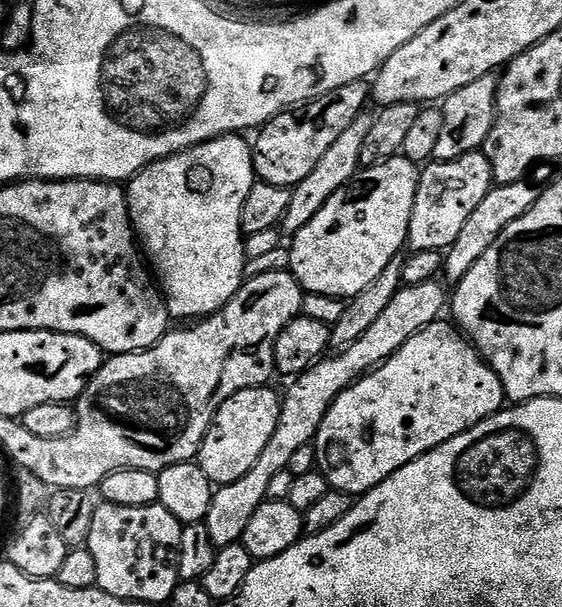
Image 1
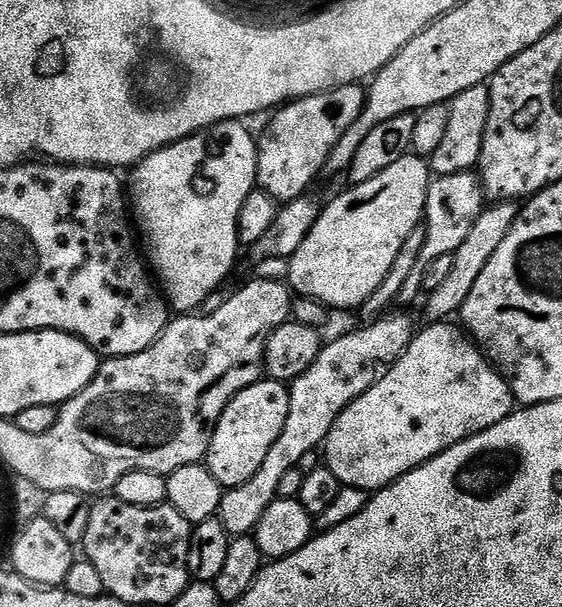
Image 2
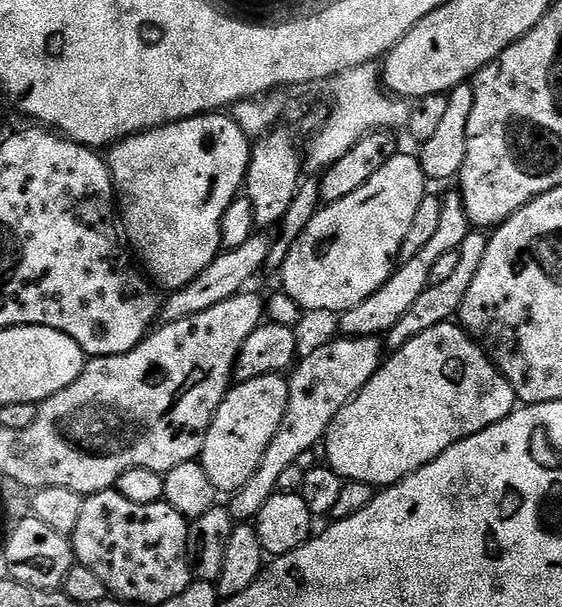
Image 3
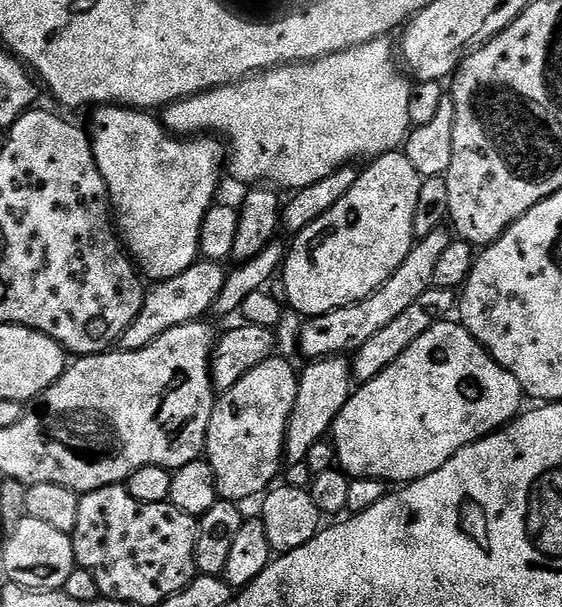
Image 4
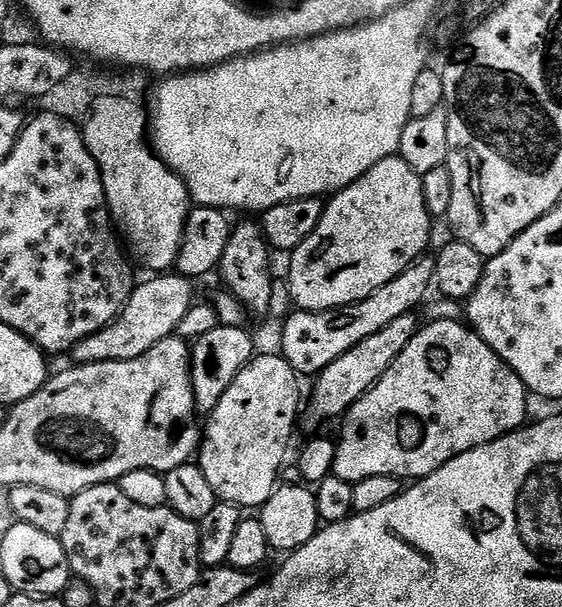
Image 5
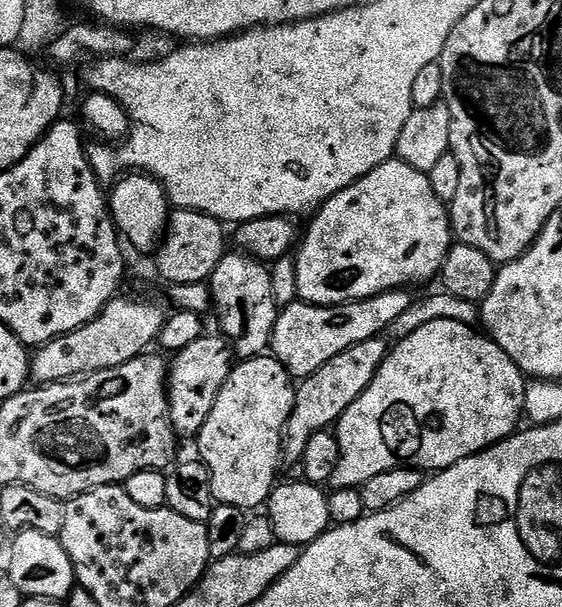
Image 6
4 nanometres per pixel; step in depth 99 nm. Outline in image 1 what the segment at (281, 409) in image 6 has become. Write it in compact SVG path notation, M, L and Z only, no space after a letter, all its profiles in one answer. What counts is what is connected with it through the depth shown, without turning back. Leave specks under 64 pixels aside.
M257 386L236 392L218 410L210 430L206 434L204 444L200 447L198 463L202 474L210 478L214 486L223 486L230 482L238 482L238 478L246 478L250 470L254 470L254 462L262 458L262 450L266 450L270 438L274 438L274 430L280 425L280 406L282 403L281 393L275 392L272 386Z

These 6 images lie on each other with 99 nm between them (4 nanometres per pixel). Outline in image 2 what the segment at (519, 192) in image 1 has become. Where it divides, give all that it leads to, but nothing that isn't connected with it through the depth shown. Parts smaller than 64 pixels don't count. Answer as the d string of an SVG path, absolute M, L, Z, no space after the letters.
M499 201L485 207L478 220L474 222L474 226L470 228L470 232L466 234L466 239L460 244L458 250L453 252L450 274L446 276L437 290L427 295L426 299L428 300L424 306L424 312L429 323L447 321L465 304L470 290L473 289L474 282L477 281L478 274L485 268L486 262L489 261L494 251L501 245L502 238L512 228L517 215L518 208L513 201Z

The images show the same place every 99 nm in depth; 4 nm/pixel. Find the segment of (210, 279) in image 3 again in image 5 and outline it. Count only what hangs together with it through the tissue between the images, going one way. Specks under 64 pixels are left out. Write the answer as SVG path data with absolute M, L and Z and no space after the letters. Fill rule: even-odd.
M156 274L145 282L137 283L126 306L110 326L98 330L98 334L82 338L71 350L70 356L76 364L98 362L126 362L130 358L142 358L150 346L158 346L166 337L173 335L182 322L186 310L194 303L193 281L179 274ZM173 275L173 276L172 276Z

